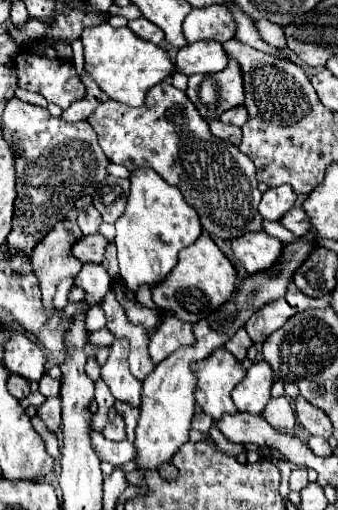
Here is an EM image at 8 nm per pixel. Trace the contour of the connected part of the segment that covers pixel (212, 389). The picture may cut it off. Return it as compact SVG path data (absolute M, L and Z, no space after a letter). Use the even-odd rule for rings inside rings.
M219 347L209 359L191 363L191 371L197 375L195 401L205 413L213 419L221 419L223 413L237 413L231 389L245 377L245 369L235 355Z

